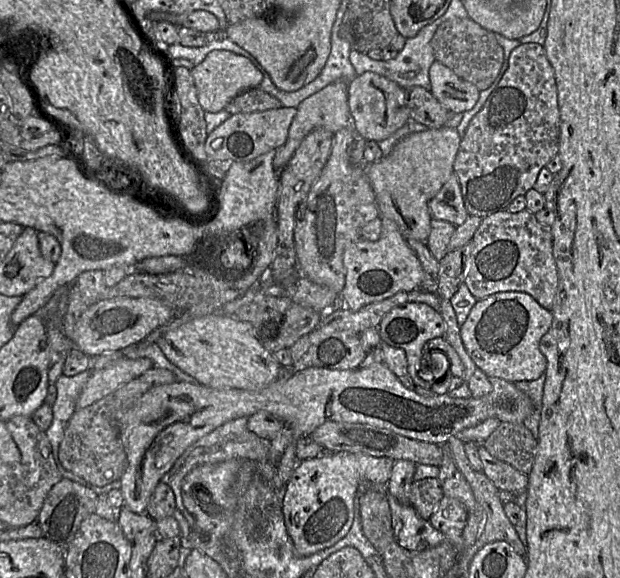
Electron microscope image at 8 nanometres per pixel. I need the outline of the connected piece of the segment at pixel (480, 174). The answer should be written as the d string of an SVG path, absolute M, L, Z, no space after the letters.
M525 43L512 50L508 67L481 110L471 119L462 136L453 171L458 176L464 204L470 215L484 218L506 211L518 196L534 188L538 174L558 154L560 116L554 70L544 47Z

